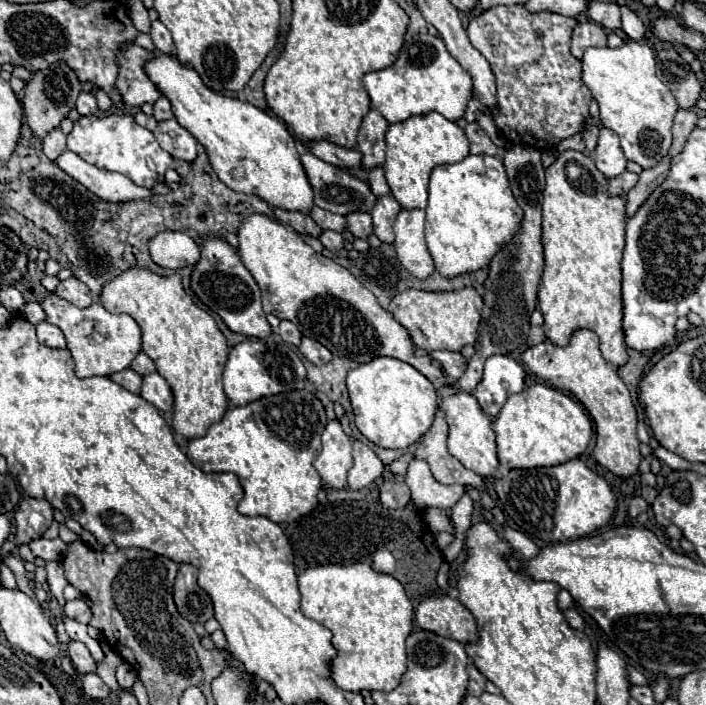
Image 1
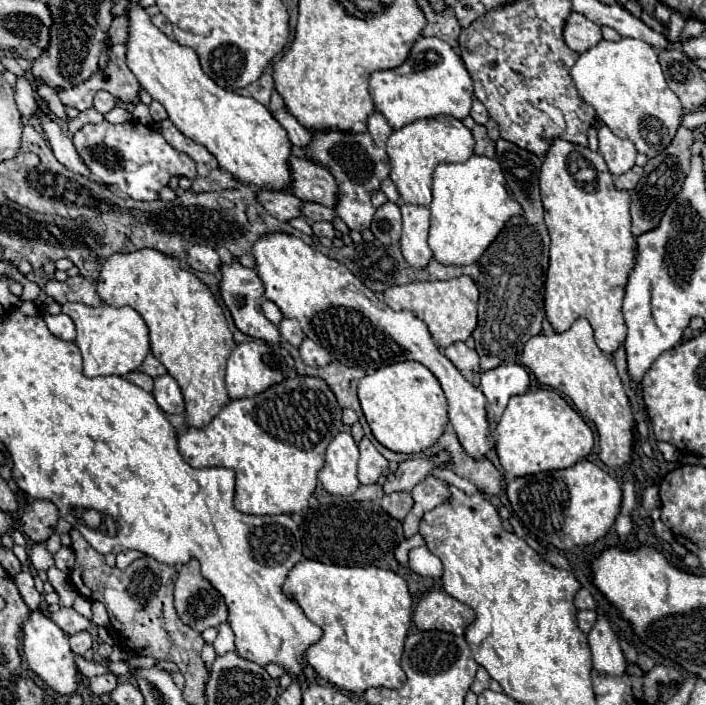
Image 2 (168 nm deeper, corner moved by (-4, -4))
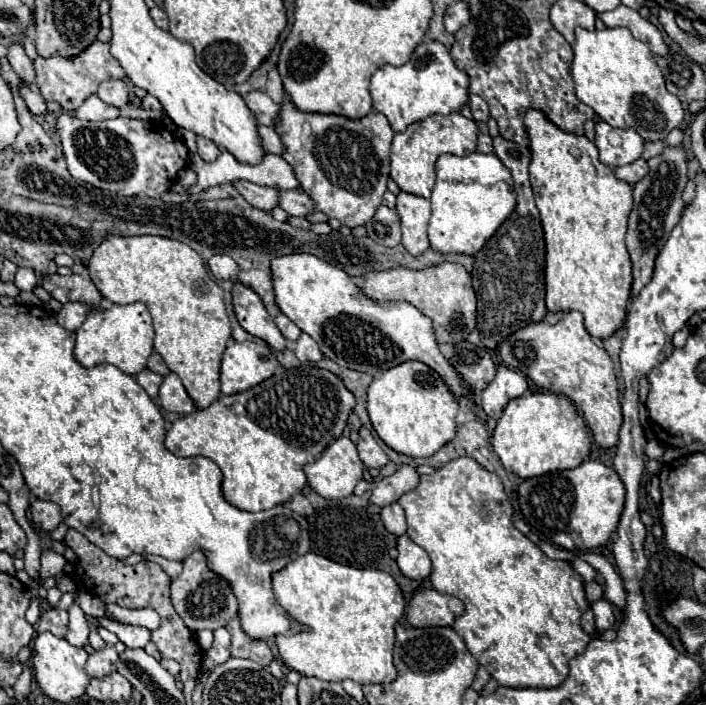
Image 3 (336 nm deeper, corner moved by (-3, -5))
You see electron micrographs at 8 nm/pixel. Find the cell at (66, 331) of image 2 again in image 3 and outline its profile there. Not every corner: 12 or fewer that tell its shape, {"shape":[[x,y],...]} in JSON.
{"shape":[[68,302],[56,314],[66,330],[78,330],[90,312],[84,302]]}

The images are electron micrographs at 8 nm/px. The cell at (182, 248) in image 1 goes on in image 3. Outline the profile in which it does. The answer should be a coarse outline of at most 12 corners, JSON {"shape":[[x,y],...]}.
{"shape":[[226,254],[208,260],[216,278],[238,280],[238,264]]}

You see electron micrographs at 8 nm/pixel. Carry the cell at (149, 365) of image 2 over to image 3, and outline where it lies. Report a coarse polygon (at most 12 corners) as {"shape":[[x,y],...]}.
{"shape":[[158,352],[148,358],[148,370],[156,374],[170,372]]}

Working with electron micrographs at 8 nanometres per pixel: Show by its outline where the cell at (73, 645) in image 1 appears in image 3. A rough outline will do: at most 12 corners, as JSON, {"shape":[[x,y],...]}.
{"shape":[[76,606],[68,608],[66,640],[84,648],[90,634],[88,618]]}

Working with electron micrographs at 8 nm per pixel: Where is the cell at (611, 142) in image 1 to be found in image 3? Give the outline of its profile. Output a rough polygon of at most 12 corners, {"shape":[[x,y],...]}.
{"shape":[[596,124],[600,162],[618,168],[640,158],[636,130]]}

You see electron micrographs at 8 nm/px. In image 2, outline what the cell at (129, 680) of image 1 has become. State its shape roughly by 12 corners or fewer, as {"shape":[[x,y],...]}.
{"shape":[[77,659],[77,667],[85,677],[110,672],[105,662]]}

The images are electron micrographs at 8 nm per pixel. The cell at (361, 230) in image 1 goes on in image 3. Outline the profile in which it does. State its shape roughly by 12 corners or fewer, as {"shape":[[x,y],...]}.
{"shape":[[300,112],[272,128],[314,208],[354,228],[386,192],[380,112]]}

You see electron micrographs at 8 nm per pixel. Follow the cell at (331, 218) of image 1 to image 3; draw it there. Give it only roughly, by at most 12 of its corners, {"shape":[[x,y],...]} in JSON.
{"shape":[[278,190],[278,206],[306,216],[314,202],[300,190]]}

